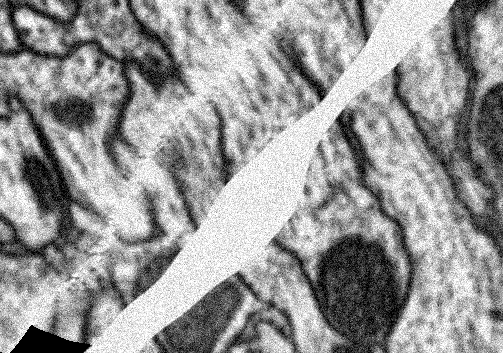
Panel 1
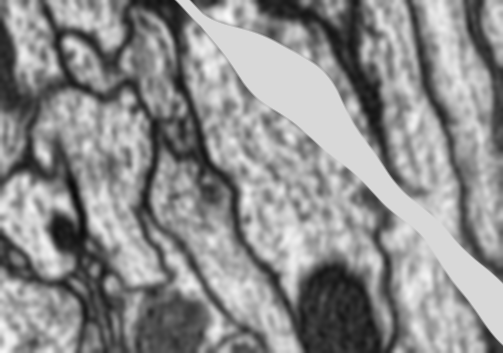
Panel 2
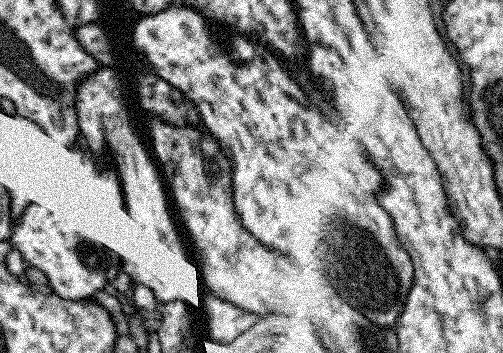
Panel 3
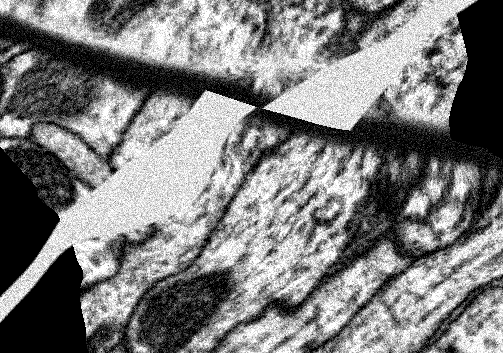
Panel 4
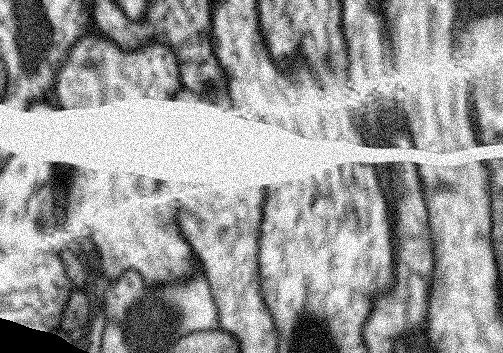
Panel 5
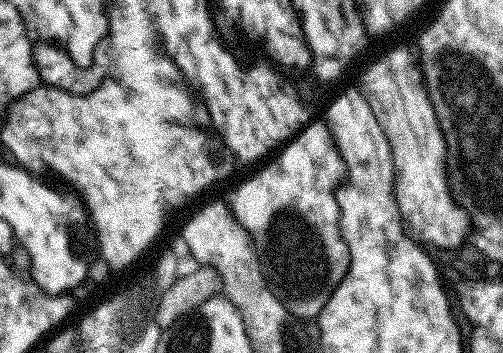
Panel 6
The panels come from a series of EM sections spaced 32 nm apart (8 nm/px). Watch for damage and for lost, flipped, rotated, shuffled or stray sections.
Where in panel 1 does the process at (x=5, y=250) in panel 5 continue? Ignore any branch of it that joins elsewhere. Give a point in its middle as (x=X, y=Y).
(x=10, y=164)

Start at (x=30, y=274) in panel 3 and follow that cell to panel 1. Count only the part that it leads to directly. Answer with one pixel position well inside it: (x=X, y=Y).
(x=5, y=233)

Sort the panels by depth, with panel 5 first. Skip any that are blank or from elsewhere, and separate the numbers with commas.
5, 4, 6, 3, 2, 1

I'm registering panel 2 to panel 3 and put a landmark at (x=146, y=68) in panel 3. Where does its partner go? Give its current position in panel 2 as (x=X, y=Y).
(x=181, y=78)

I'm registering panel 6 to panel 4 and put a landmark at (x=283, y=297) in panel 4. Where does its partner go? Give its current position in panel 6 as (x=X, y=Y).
(x=339, y=188)

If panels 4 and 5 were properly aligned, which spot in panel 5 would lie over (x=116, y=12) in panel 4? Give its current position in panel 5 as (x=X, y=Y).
(x=55, y=211)

